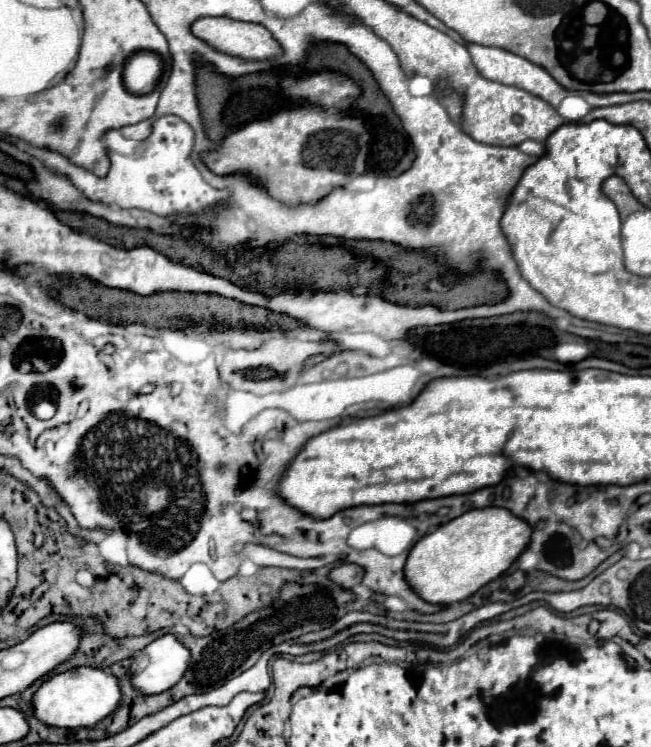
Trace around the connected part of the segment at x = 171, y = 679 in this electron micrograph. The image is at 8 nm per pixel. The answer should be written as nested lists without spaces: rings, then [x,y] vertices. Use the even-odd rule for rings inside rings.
[[[163,635],[133,657],[131,685],[139,693],[157,695],[171,689],[187,667],[189,651],[173,635]]]

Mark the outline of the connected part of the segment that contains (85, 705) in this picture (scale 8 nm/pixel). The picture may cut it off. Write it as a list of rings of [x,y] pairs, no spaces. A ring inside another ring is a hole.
[[[77,667],[43,681],[41,687],[35,691],[31,703],[33,703],[33,715],[41,723],[49,727],[77,729],[97,725],[101,719],[105,719],[109,713],[117,709],[119,699],[121,691],[113,675],[95,667]]]

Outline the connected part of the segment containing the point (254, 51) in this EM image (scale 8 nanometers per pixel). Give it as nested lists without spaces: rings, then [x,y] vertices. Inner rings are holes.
[[[203,17],[193,23],[191,31],[217,51],[243,59],[271,59],[281,53],[279,43],[257,23],[235,21],[229,17]]]

